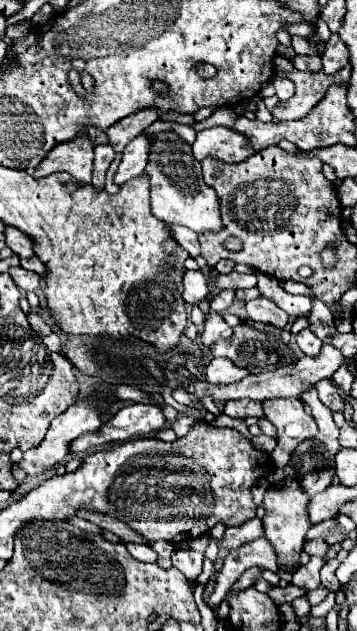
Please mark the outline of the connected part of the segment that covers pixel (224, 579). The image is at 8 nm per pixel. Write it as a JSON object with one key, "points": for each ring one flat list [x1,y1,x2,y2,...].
{"points":[[256,539,254,543,246,543,238,549,232,549,228,553,228,557,224,559,224,567,216,577,216,585,212,595,208,597,206,605,214,611,214,615,218,613,220,603,224,601,224,597,228,595,230,587,240,579,240,575,250,569,250,567,264,567,268,571,278,571,278,563,276,563,276,551,274,547,266,541,266,539]]}

